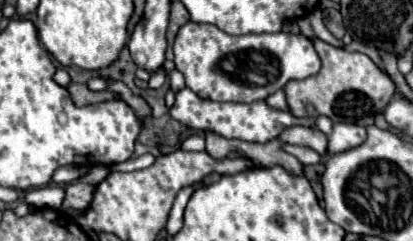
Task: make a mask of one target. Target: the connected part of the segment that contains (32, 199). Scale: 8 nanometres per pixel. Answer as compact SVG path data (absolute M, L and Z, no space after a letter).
M53 184L53 186L43 186L27 192L25 200L35 206L35 208L55 208L59 210L65 200L65 188Z

